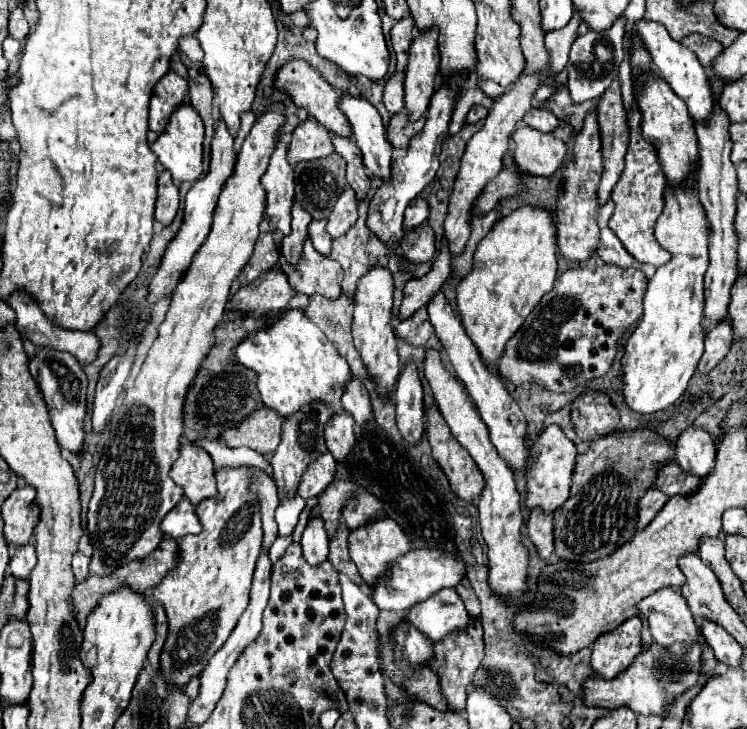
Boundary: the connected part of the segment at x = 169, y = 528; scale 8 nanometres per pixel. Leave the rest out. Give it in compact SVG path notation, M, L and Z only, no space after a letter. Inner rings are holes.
M181 498L179 504L161 520L161 530L169 536L169 538L181 538L187 534L197 534L201 532L201 522L197 520L197 512L195 506Z

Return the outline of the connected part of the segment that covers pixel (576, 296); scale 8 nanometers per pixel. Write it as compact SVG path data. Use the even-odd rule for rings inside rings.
M603 264L599 268L569 268L557 276L553 290L533 308L525 324L507 342L505 354L499 362L499 372L507 376L513 384L535 382L551 392L569 392L583 388L585 382L603 378L617 356L617 344L621 336L643 316L643 294L647 288L647 278L635 268L617 268L613 264Z

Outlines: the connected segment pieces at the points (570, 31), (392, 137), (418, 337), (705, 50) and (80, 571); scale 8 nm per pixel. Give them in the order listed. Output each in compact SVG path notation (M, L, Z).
M577 10L573 12L573 18L565 28L559 28L557 32L547 32L545 46L551 54L551 70L561 72L569 60L569 48L573 40L577 38L577 28L581 24L581 16L577 16Z
M397 112L391 116L389 128L387 128L387 138L395 148L407 148L409 140L413 140L413 136L417 136L417 132L421 132L421 128L425 126L425 116L417 122L409 122L407 112Z
M425 306L419 308L409 320L401 320L401 324L395 328L397 336L407 340L413 346L425 344L433 336L433 324L429 324L429 316L425 312Z
M689 34L681 40L683 46L687 46L689 50L693 50L699 58L699 62L703 64L703 68L711 74L711 68L713 68L713 60L719 56L721 50L725 50L725 46L713 38L707 38L707 36L701 36L701 34Z
M75 552L73 554L73 572L75 572L75 578L77 582L85 580L85 576L89 576L89 558L81 552Z

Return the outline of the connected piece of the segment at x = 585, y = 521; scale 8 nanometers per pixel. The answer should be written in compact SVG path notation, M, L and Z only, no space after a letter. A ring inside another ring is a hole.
M619 430L593 440L589 450L577 456L571 498L553 512L555 554L565 562L593 562L611 556L615 548L627 544L635 536L637 528L647 528L667 502L667 496L659 488L651 488L657 464L671 460L673 446L651 430Z

